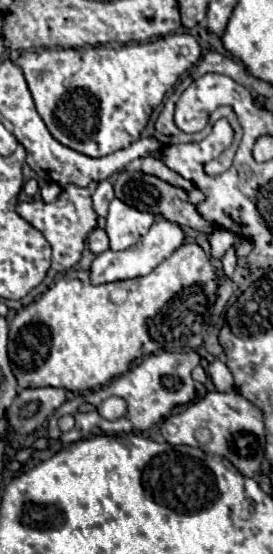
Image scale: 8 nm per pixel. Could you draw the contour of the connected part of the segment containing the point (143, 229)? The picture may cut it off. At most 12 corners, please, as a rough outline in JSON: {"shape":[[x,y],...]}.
{"shape":[[119,199],[109,205],[109,249],[131,247],[149,231],[153,215]]}

